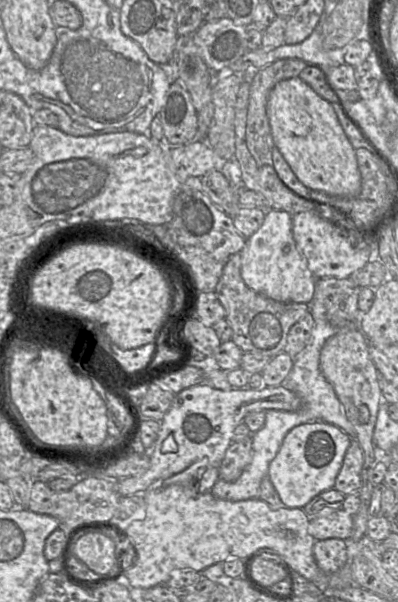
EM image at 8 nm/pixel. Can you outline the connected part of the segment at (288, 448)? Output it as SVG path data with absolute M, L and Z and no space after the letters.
M325 421L304 423L291 429L267 472L283 505L288 508L303 508L321 492L332 489L351 442L350 435Z

